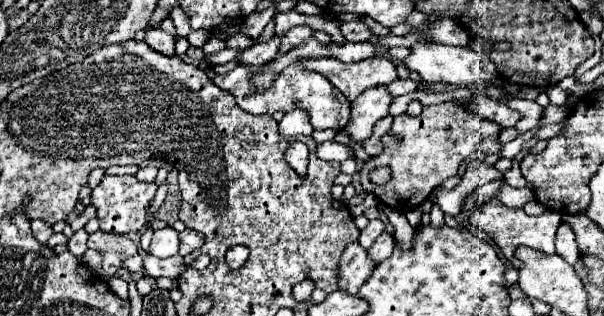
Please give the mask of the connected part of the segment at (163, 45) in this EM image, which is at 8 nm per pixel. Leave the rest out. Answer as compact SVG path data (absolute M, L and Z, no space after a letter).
M160 27L156 29L148 29L146 31L146 39L144 39L154 51L160 51L164 55L174 55L174 43L176 43L176 37L162 31Z

